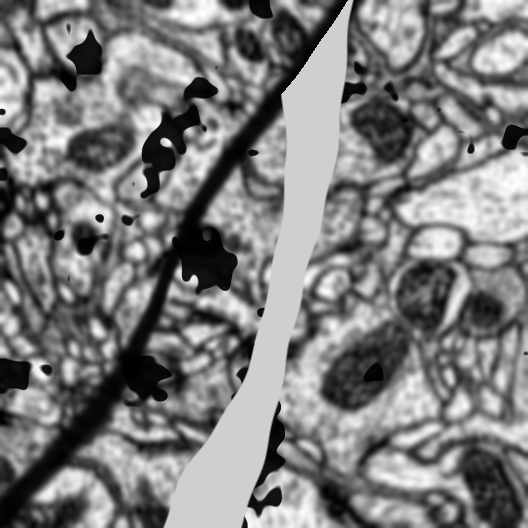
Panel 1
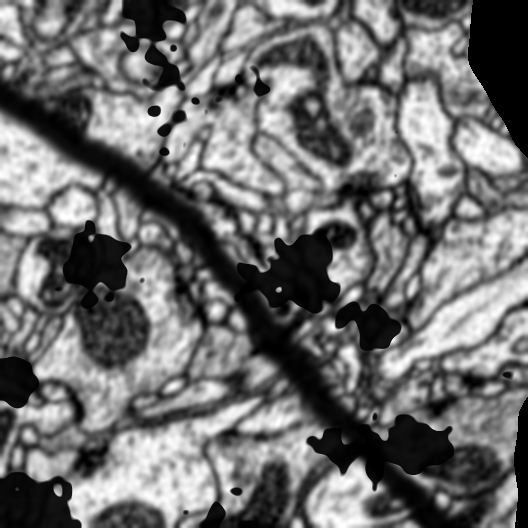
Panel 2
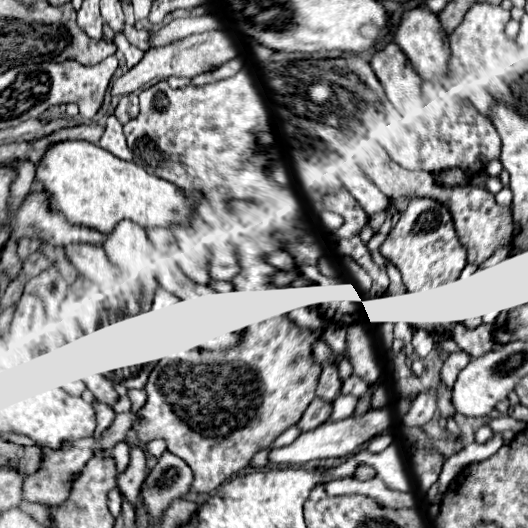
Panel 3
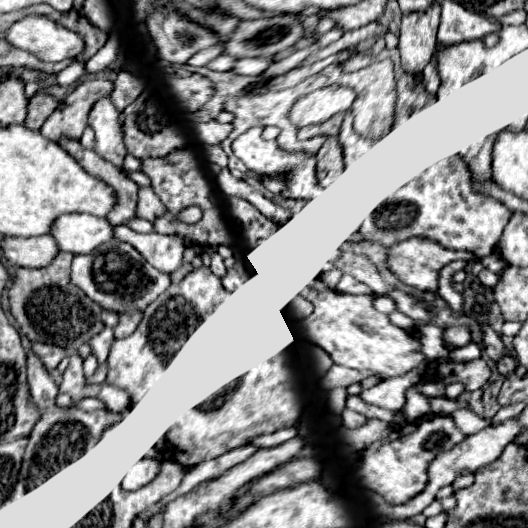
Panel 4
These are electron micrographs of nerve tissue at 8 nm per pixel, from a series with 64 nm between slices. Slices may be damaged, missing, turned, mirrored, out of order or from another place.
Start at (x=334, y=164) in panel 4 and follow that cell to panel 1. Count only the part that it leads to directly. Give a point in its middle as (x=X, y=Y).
(x=136, y=189)

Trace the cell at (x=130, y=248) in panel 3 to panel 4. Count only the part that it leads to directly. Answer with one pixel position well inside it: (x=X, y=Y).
(x=79, y=234)

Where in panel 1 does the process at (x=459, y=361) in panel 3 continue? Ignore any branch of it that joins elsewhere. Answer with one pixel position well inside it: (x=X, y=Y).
(x=22, y=345)

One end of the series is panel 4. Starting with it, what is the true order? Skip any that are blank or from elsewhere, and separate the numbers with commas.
4, 1, 2, 3

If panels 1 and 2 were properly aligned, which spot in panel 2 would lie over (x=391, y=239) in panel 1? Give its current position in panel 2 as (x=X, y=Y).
(x=102, y=200)

